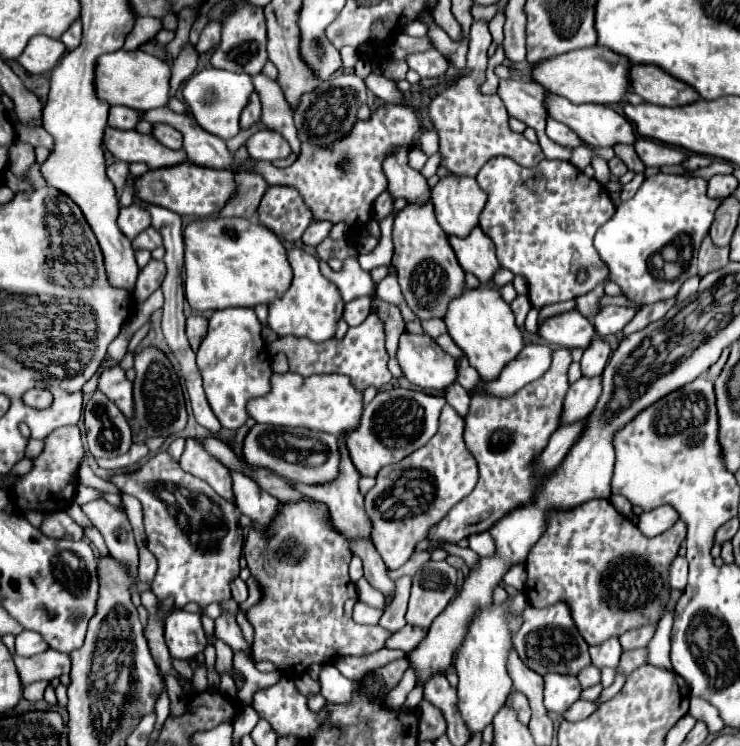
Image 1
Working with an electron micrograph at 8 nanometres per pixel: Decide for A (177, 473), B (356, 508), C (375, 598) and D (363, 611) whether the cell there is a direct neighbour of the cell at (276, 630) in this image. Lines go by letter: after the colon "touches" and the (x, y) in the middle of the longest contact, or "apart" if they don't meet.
A: touches (242, 546)
B: touches (322, 502)
C: touches (356, 592)
D: touches (356, 621)

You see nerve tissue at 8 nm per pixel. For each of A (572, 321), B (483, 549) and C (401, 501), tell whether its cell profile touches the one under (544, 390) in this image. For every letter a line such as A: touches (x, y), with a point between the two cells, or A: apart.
A: touches (563, 347)
B: touches (477, 533)
C: touches (475, 484)

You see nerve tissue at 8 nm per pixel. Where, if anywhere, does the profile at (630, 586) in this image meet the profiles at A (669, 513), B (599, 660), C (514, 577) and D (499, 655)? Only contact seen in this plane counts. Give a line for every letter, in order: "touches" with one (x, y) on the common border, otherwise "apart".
A: touches (656, 535)
B: touches (604, 641)
C: touches (526, 576)
D: touches (525, 597)

